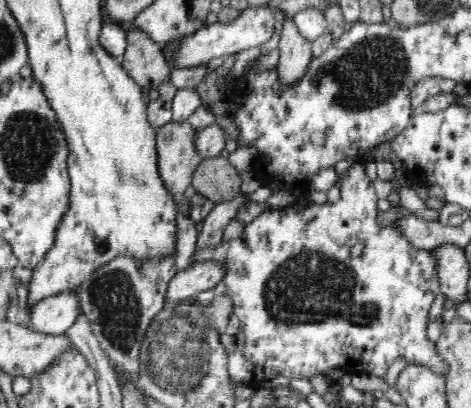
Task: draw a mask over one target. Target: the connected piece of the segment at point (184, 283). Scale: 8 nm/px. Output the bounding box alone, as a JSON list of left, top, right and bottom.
[163,262,222,309]

